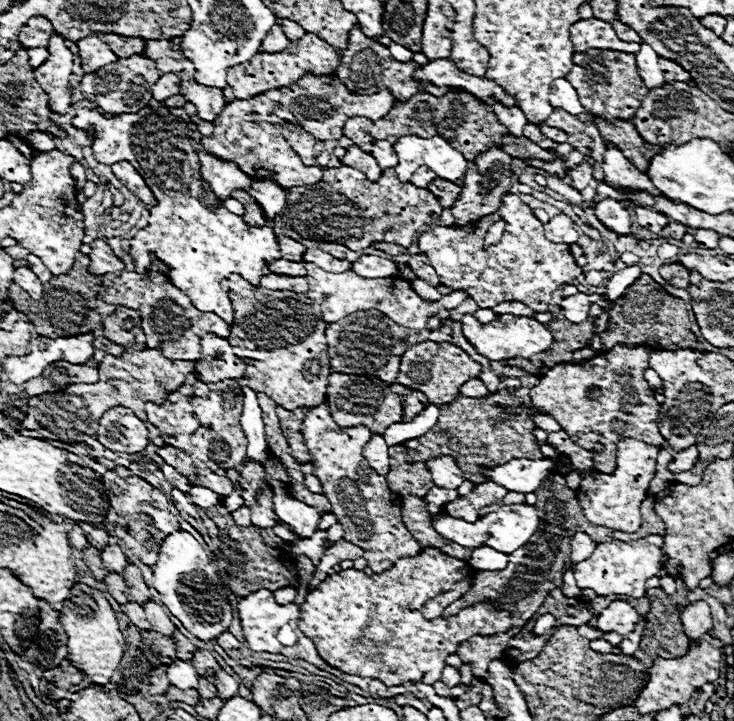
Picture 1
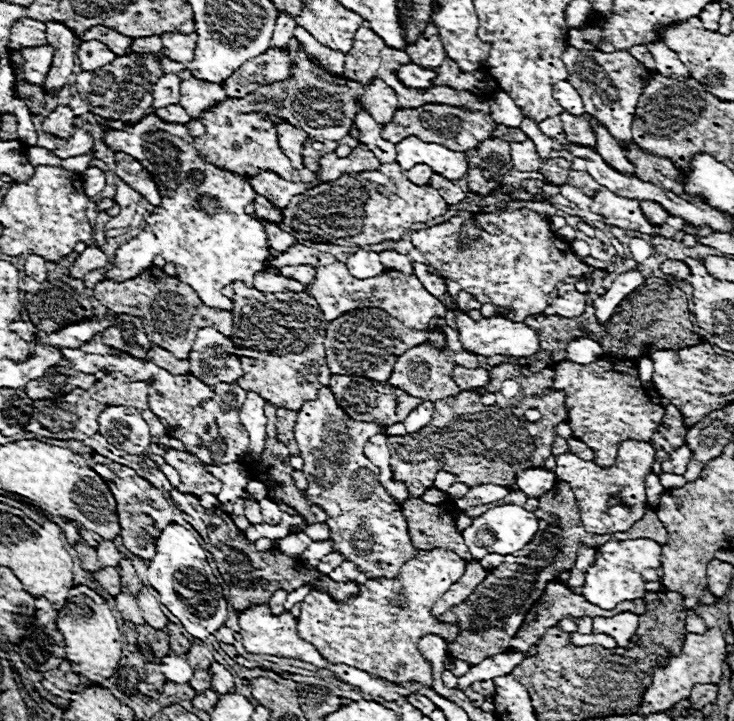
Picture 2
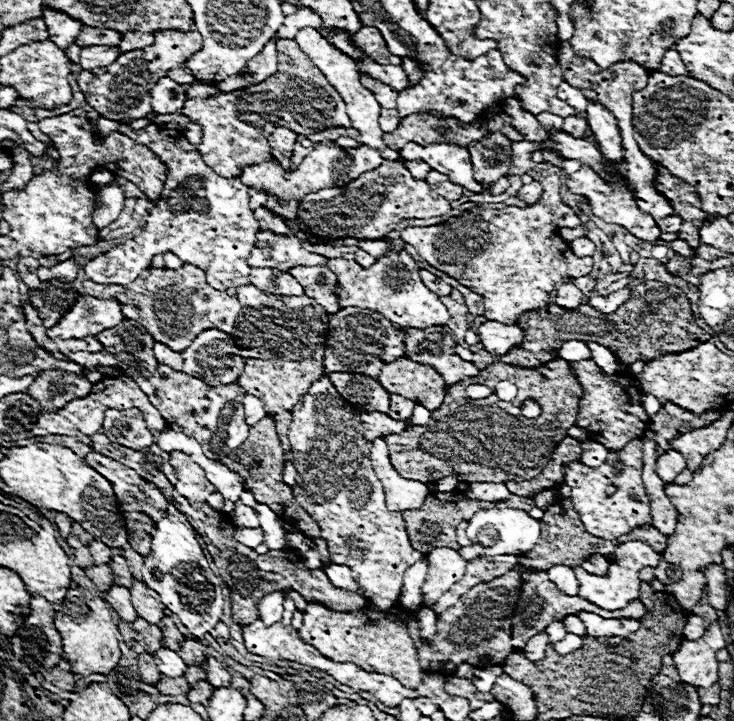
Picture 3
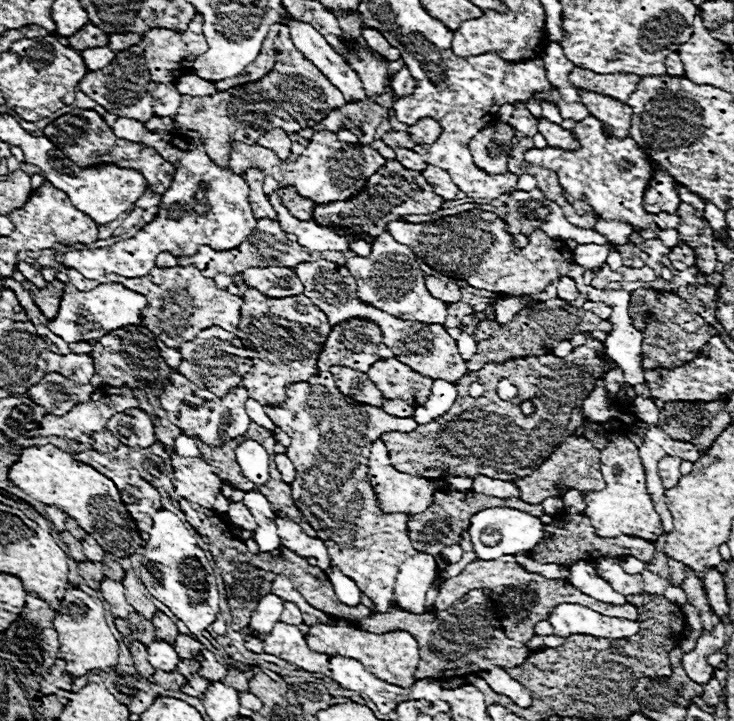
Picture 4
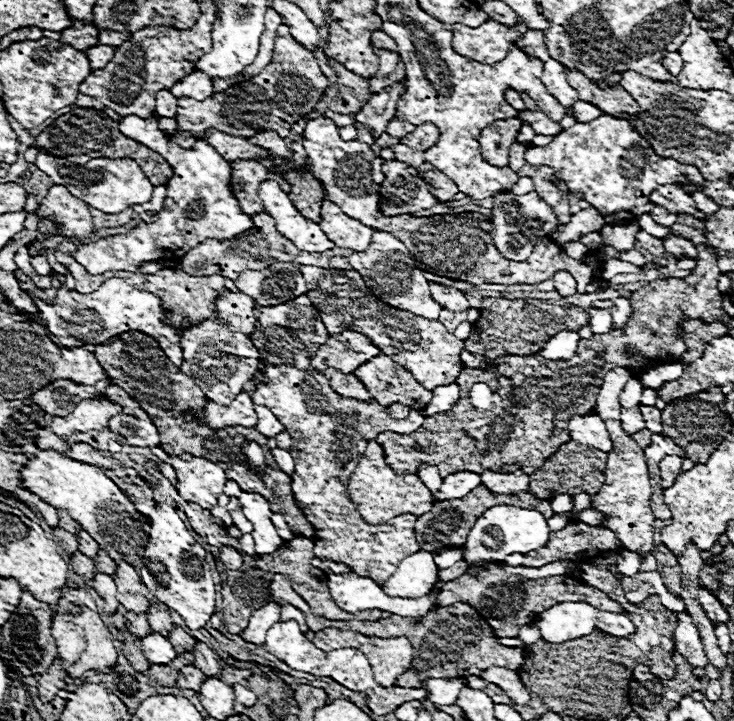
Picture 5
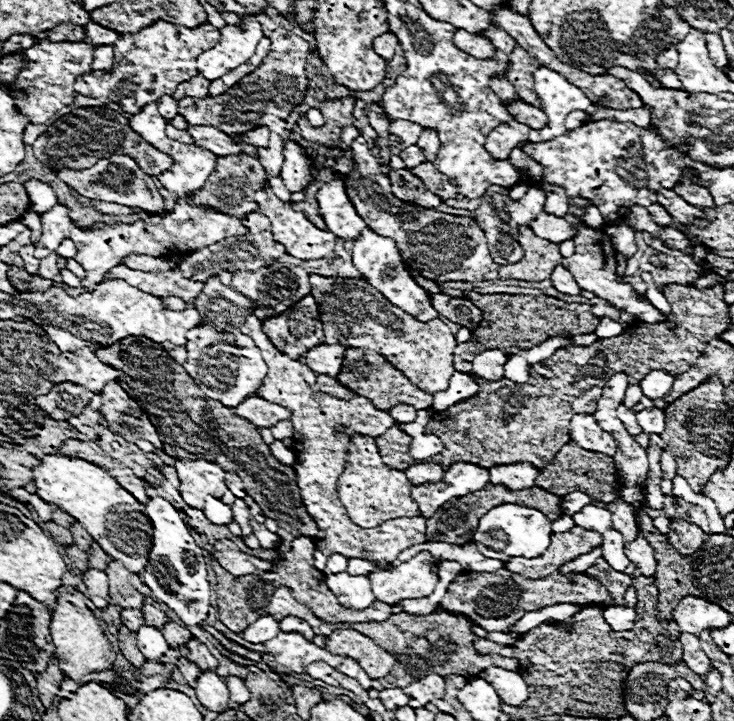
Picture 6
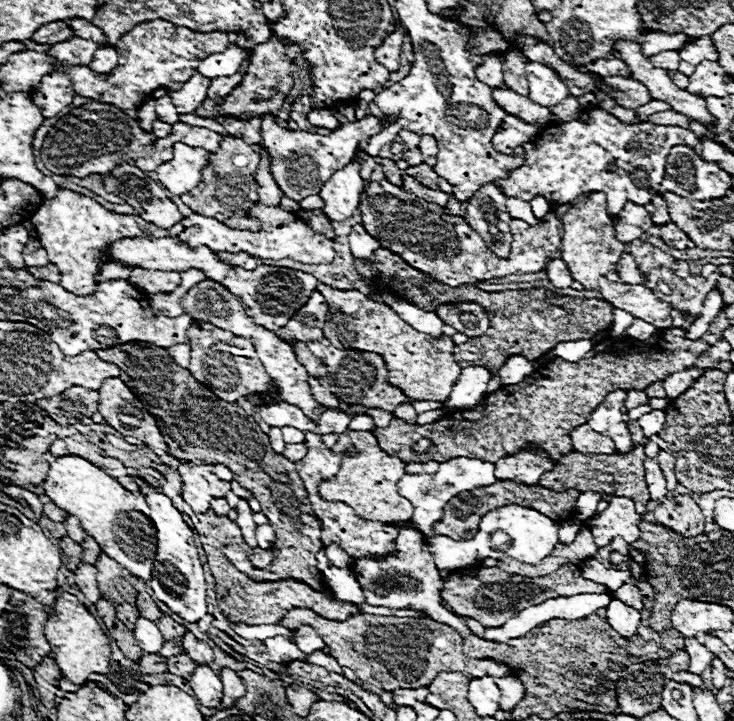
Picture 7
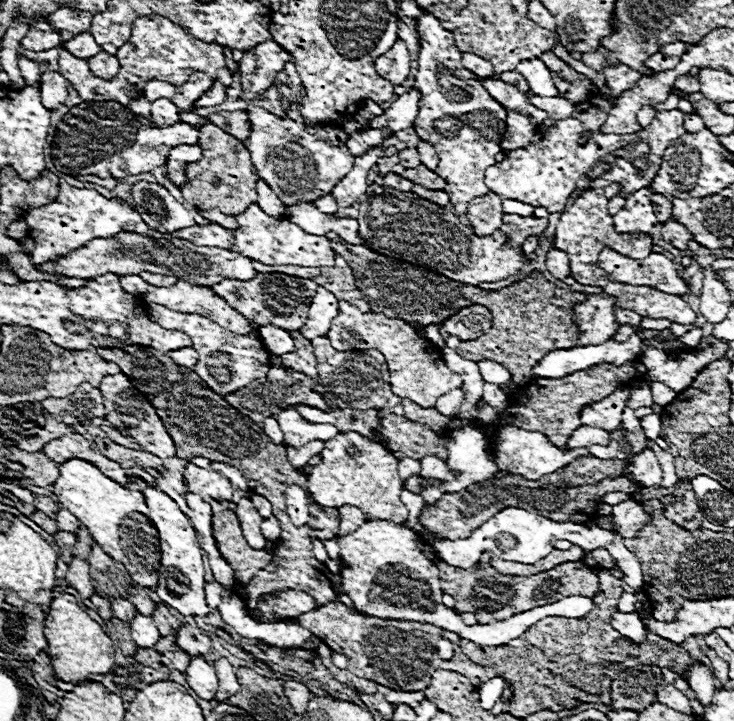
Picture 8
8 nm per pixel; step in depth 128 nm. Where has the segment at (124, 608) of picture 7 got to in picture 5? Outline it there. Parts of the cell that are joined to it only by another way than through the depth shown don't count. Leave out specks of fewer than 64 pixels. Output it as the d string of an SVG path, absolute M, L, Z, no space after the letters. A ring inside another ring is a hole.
M126 612L126 614L124 614L124 618L126 618L126 628L128 628L128 630L130 630L134 636L142 638L144 634L150 634L150 632L152 632L152 630L150 630L150 624L148 624L146 614Z

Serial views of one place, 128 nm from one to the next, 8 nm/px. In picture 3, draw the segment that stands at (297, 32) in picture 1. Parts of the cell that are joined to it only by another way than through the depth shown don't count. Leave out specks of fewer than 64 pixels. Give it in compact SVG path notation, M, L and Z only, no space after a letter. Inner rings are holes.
M302 28L298 34L296 34L296 44L300 46L300 50L304 50L304 54L308 54L308 58L320 68L320 72L328 78L328 82L332 82L332 86L336 88L336 92L342 96L342 100L346 102L348 106L348 116L350 116L350 122L352 122L352 128L356 128L360 134L362 134L362 144L366 146L372 146L374 150L380 150L380 156L384 160L398 160L398 152L396 150L390 150L384 140L382 140L382 130L378 126L378 112L380 112L380 106L378 102L374 100L374 94L362 86L360 82L360 72L356 70L356 64L352 58L348 58L346 54L342 54L340 50L336 50L330 42L326 42L326 38L322 38L314 28Z

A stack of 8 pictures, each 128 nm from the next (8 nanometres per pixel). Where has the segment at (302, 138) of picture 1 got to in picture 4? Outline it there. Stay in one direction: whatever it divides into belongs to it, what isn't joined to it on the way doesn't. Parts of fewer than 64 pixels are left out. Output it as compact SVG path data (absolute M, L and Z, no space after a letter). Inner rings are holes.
M274 128L274 130L266 132L264 136L260 136L258 138L258 144L272 148L272 152L276 152L278 158L288 158L290 146L292 146L288 134L284 130L280 130L280 128Z

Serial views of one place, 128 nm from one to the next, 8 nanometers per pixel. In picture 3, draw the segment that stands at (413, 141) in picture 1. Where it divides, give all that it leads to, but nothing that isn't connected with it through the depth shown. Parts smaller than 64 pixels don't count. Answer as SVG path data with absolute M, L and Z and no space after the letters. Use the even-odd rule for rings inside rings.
M408 142L404 150L400 150L400 156L404 160L424 160L428 162L430 168L440 170L442 174L448 174L448 178L455 184L460 184L462 188L478 194L482 190L498 196L504 194L510 186L510 178L502 178L502 182L494 182L494 184L480 184L474 180L472 176L472 162L470 162L470 154L466 148L458 146L458 144L430 144L423 147L415 142Z

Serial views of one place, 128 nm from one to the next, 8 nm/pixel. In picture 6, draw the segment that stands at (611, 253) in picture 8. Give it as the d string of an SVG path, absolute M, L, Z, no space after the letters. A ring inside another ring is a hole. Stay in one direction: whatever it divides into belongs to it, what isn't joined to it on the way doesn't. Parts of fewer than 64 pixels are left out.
M625 224L606 226L606 234L612 240L616 252L628 259L636 252L635 232Z

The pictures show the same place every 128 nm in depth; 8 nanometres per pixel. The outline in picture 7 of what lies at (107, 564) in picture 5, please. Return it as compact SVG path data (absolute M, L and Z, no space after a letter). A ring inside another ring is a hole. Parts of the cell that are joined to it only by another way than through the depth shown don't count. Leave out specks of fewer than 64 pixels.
M86 536L80 546L82 546L82 558L80 558L80 560L82 560L84 564L94 564L96 558L98 558L98 554L102 552L100 546L92 540L92 536Z

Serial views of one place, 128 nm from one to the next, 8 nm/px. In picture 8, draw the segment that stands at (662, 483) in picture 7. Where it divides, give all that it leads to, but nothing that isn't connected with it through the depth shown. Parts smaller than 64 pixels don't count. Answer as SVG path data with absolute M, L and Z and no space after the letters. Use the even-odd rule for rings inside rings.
M646 448L644 452L640 452L634 462L630 462L624 474L632 476L634 480L638 480L642 486L660 486L662 480L662 470L660 464L654 456L654 452L650 448Z

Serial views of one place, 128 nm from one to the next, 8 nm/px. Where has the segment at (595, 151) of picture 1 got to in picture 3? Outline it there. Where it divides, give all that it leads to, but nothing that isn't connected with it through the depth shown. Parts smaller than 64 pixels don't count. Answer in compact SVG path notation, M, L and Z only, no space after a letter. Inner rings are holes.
M569 116L564 118L562 130L576 136L576 138L584 138L584 130L586 130L586 118L582 116Z

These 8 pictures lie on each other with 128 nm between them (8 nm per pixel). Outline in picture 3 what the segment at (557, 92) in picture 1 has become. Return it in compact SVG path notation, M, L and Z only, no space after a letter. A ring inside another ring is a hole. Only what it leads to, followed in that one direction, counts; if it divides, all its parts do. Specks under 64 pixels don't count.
M562 82L560 86L558 86L558 98L560 100L564 100L566 104L570 104L570 106L576 106L576 110L580 110L580 112L584 112L586 110L586 104L588 104L588 100L586 100L586 96L580 92L580 90L576 90L574 86L570 86L568 82Z

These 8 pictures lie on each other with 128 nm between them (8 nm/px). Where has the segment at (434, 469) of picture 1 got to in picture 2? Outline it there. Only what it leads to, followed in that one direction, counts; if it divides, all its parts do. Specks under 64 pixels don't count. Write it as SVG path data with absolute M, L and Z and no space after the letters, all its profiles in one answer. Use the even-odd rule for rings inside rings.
M440 472L436 474L436 480L434 480L434 486L442 492L448 492L448 488L456 482L456 476L452 476L450 472Z

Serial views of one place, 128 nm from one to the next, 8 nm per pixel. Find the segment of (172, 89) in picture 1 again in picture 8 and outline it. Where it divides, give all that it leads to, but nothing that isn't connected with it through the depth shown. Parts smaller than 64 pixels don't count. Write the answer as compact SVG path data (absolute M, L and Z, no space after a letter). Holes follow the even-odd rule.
M158 98L152 102L150 114L152 114L152 122L156 126L170 126L172 122L178 120L180 110L172 102L168 102L166 98Z

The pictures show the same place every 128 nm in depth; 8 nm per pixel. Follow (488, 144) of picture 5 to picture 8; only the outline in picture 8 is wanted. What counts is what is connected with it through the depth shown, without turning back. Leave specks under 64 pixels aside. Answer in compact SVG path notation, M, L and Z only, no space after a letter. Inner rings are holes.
M508 110L508 118L506 118L506 134L500 142L502 150L516 150L516 148L524 148L532 142L534 138L534 124L530 124L530 120L514 110Z

